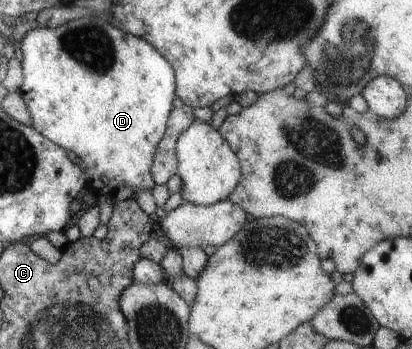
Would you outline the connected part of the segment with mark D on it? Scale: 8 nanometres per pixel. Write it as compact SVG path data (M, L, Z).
M89 16L80 17L60 28L36 27L29 30L25 35L21 36L23 83L20 85L19 93L24 100L28 112L31 114L31 126L40 134L43 134L49 141L55 145L61 146L68 152L74 152L74 156L82 162L83 176L85 186L101 201L105 198L113 197L114 192L122 186L128 186L137 193L139 190L151 190L155 185L151 166L155 157L155 152L161 138L165 135L168 117L173 109L172 102L175 96L175 74L172 65L164 58L152 44L144 42L142 38L136 38L132 34L124 34L122 30L98 20L98 18L90 18Z

